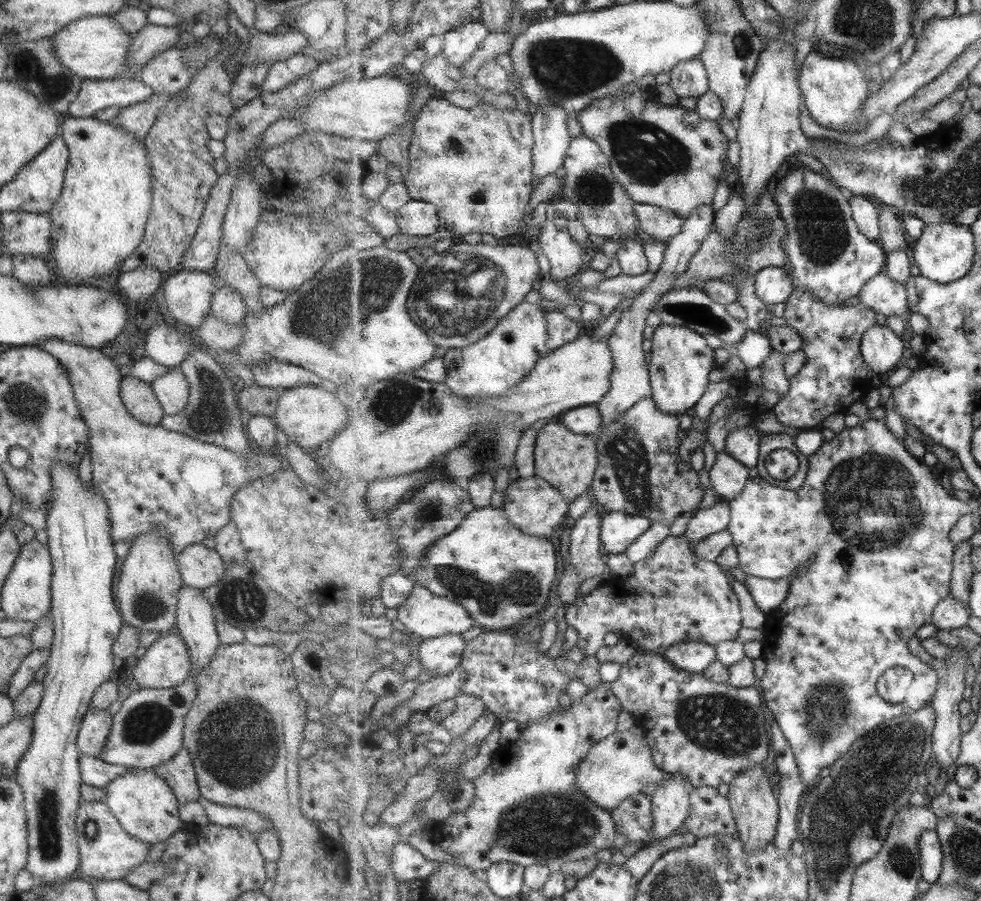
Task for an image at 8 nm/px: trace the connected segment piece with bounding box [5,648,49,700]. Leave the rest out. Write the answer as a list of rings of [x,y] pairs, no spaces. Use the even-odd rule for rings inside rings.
[[[45,648],[33,649],[25,655],[17,671],[9,679],[5,695],[13,700],[29,683],[33,682],[35,672],[48,662],[48,654],[49,648]]]

